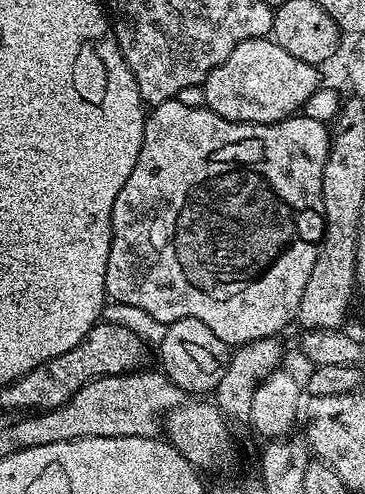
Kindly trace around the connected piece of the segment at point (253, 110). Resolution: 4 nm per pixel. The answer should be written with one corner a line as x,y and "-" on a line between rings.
271,37
251,38
238,44
238,48
234,48
234,52
230,52
230,56
218,64
218,68
208,73
207,80
202,83
206,92
204,106
231,122
280,122
303,111
307,100
322,85
320,73
317,67
306,64
306,60
290,56
290,52
272,41

